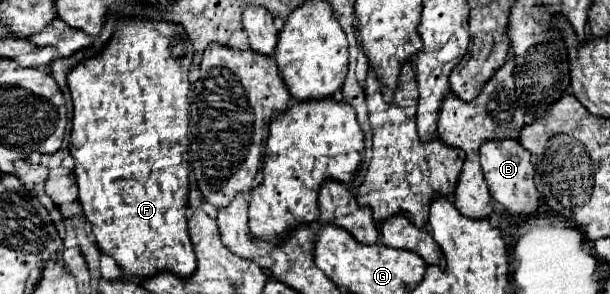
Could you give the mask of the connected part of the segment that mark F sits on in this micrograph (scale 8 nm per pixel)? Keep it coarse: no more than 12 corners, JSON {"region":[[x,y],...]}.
{"region":[[118,18],[68,72],[102,252],[190,276],[192,44]]}

